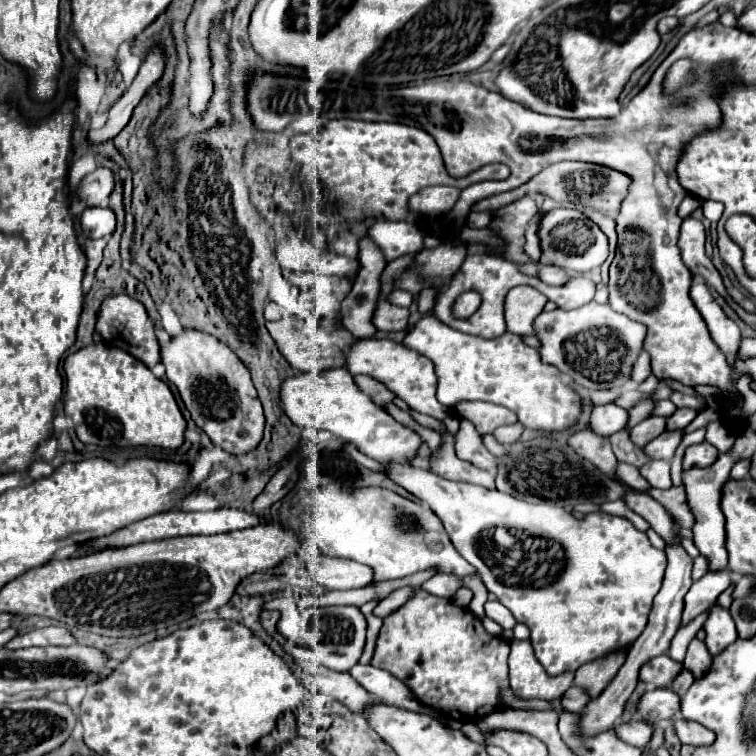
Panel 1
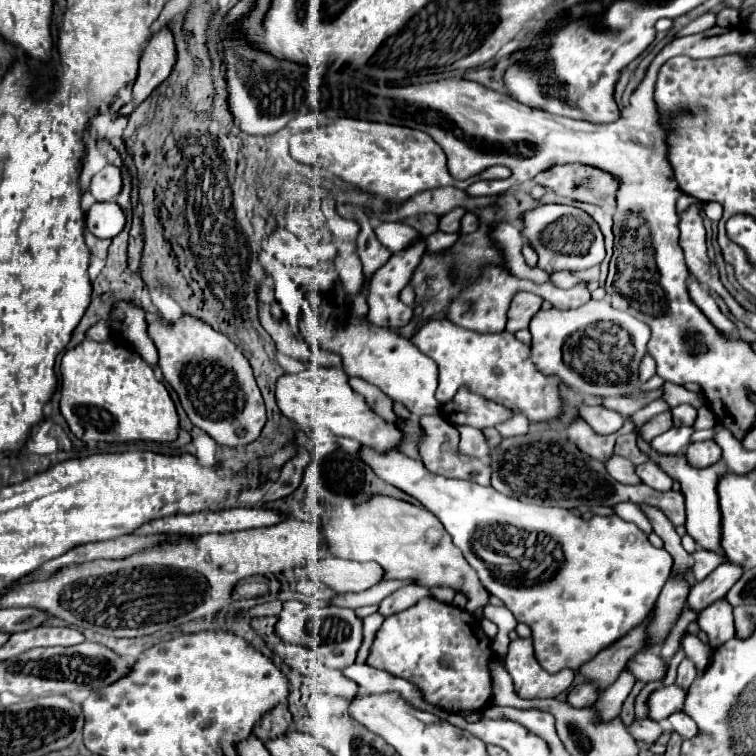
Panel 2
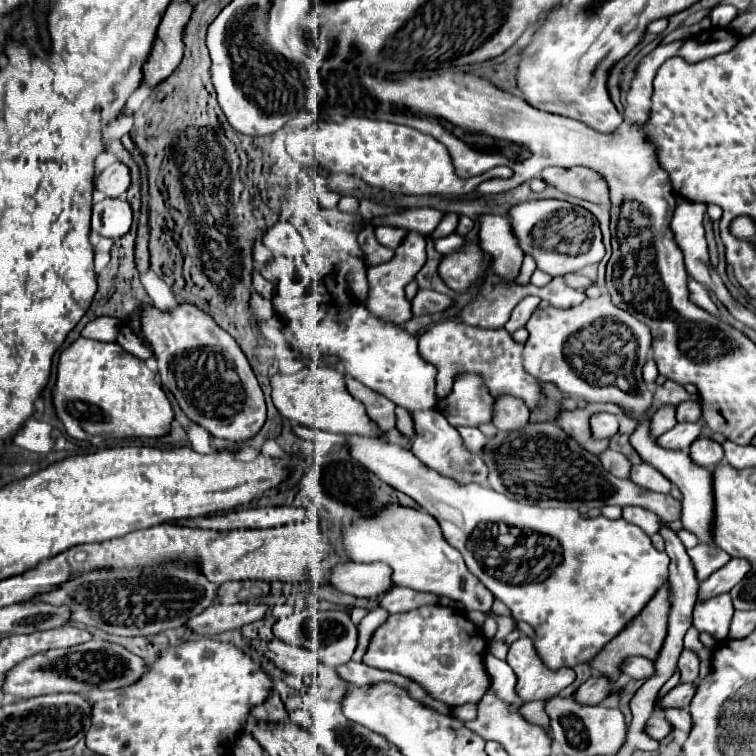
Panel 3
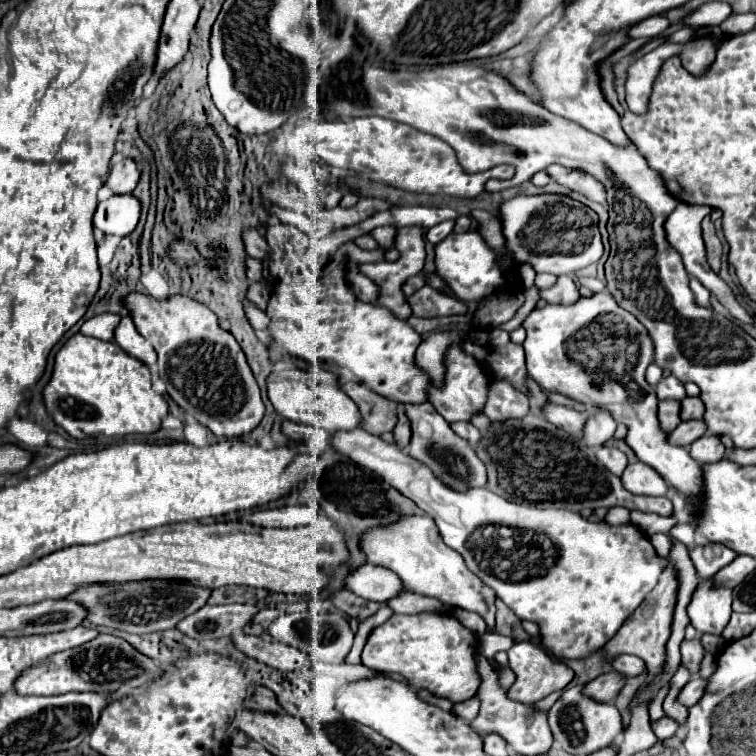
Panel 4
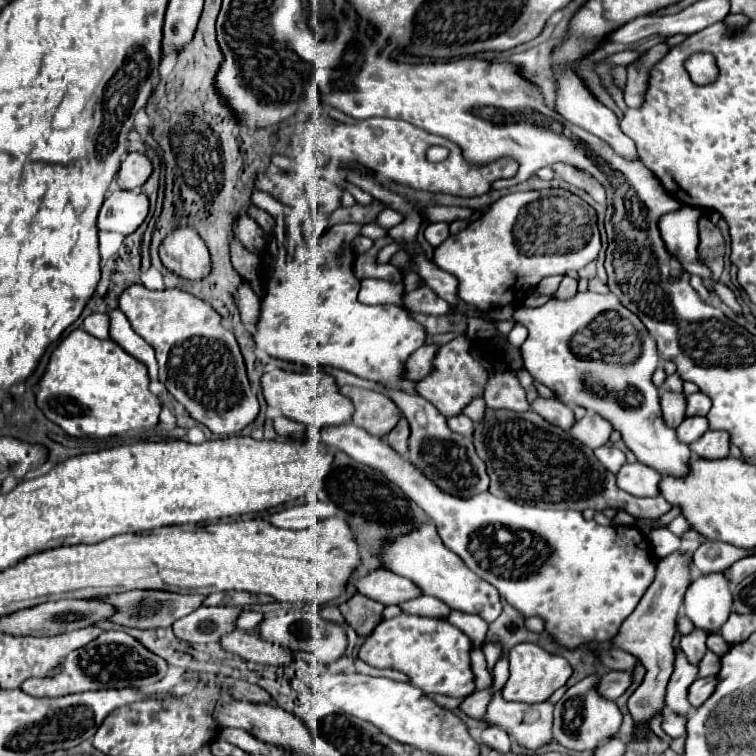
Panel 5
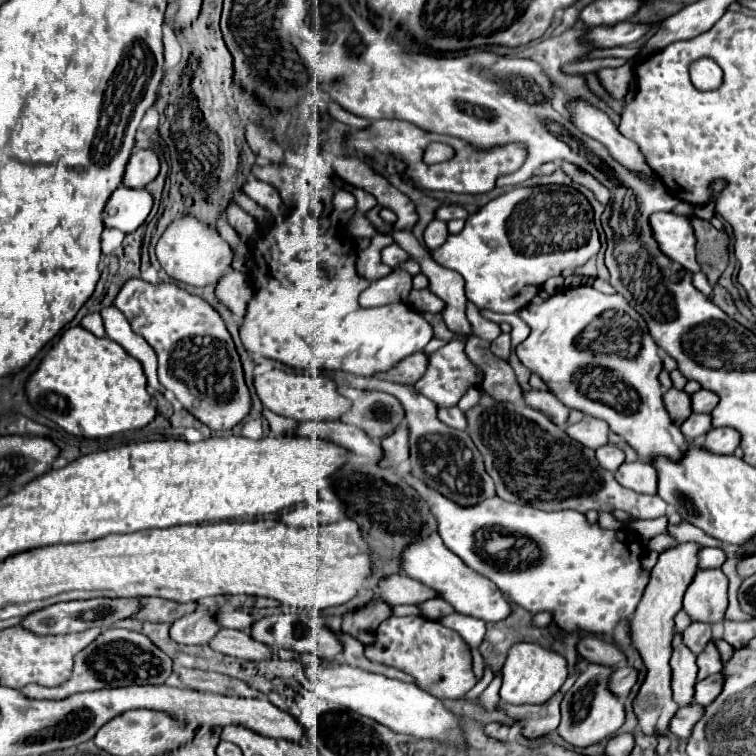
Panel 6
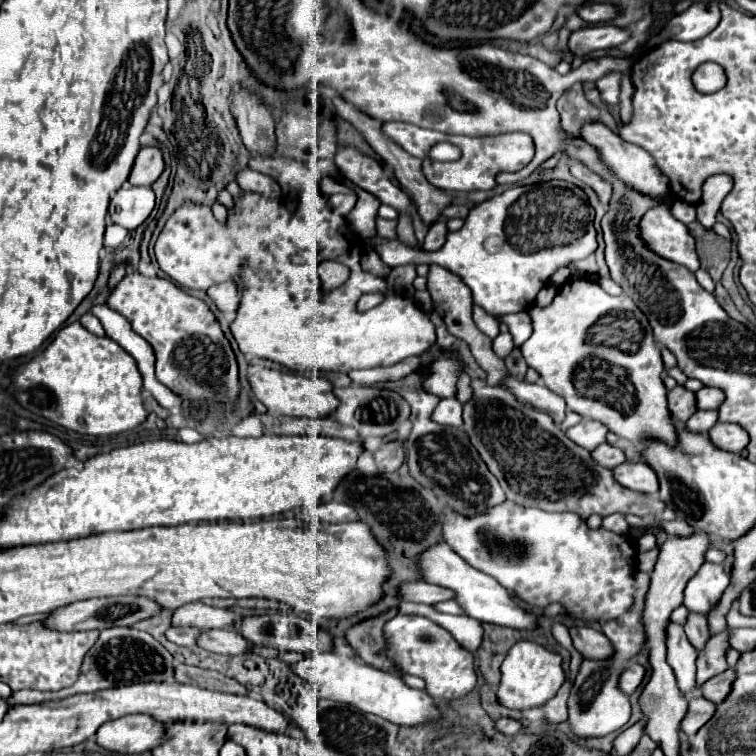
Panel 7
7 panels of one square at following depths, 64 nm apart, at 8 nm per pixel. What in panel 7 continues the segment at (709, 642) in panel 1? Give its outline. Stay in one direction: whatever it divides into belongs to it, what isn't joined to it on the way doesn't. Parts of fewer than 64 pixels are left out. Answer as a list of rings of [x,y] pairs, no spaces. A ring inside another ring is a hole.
[[[704,562],[696,576],[688,582],[684,590],[684,606],[696,614],[708,614],[716,602],[720,602],[720,594],[728,588],[728,574],[720,564]]]

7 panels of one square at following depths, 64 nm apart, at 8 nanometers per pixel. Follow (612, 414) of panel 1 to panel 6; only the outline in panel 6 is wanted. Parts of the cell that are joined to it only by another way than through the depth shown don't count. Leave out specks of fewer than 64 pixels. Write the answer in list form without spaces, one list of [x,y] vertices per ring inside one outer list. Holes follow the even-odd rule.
[[[584,416],[580,422],[568,426],[566,432],[568,432],[568,436],[574,438],[576,442],[580,442],[580,444],[596,450],[596,448],[608,444],[608,432],[610,432],[610,428],[608,428],[608,424],[606,424],[604,420],[600,420],[600,418]]]

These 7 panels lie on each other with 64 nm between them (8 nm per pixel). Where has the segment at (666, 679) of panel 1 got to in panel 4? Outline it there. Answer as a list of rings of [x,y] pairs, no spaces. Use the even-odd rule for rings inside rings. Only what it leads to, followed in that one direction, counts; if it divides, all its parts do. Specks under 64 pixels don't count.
[[[628,654],[618,656],[618,658],[612,662],[612,668],[614,668],[616,672],[628,676],[628,678],[632,678],[632,676],[640,676],[642,672],[648,670],[642,658],[638,658],[638,656],[628,656]]]

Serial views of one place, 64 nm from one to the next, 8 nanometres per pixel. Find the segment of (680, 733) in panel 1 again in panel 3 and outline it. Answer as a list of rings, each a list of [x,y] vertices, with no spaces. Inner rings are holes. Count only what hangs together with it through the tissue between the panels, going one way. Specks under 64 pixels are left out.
[[[668,708],[666,712],[664,712],[664,716],[668,718],[668,722],[672,724],[672,728],[676,728],[676,730],[682,730],[682,732],[690,732],[692,728],[692,718],[690,718],[690,714],[688,714],[688,710],[686,708]]]

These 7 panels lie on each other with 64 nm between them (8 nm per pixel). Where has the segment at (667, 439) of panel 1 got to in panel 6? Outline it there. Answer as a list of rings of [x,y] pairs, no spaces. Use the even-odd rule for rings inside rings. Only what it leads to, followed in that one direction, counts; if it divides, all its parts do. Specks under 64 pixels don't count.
[[[690,414],[690,418],[680,426],[680,430],[688,442],[694,442],[700,440],[700,436],[704,436],[712,428],[710,422],[710,414]]]

